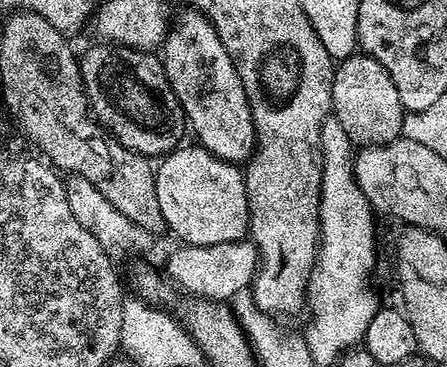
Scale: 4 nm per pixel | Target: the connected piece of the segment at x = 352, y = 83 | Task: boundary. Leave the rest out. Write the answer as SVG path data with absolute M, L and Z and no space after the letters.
M356 52L340 61L336 67L331 91L332 115L349 135L352 145L367 147L385 145L402 135L406 113L401 106L397 88L388 71L376 59L364 52Z

